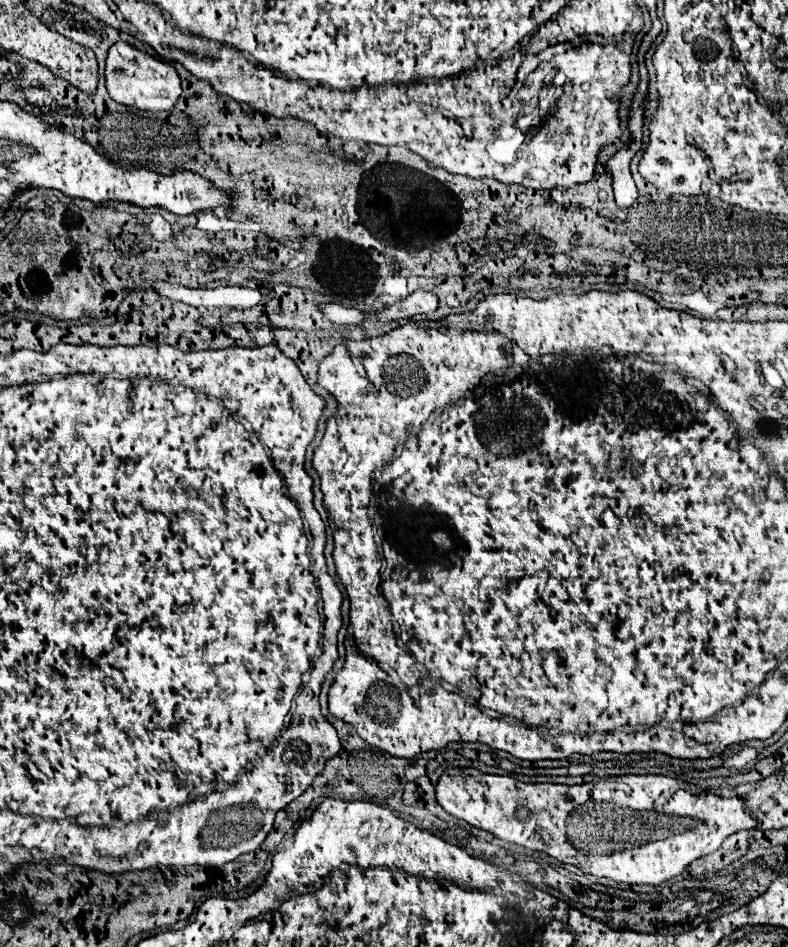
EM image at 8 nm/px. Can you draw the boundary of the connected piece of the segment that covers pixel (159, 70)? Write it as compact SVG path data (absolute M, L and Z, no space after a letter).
M117 42L109 48L105 64L105 84L111 100L135 106L139 110L171 110L181 96L181 80L171 64L161 62L141 50L135 50L125 42Z

